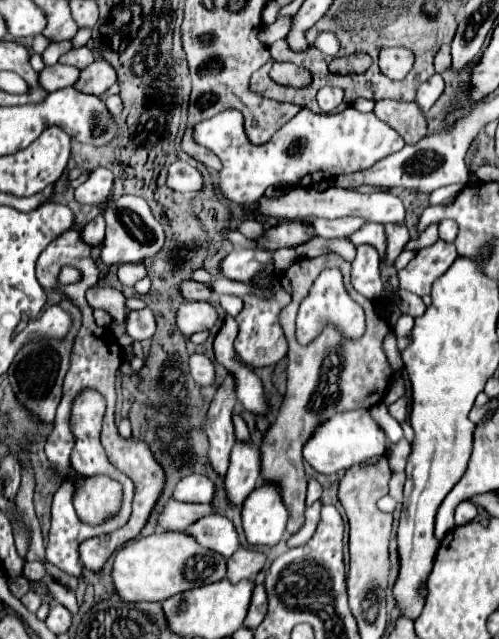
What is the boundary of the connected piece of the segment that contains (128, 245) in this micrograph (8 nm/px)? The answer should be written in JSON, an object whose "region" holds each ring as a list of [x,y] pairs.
{"region":[[[122,196],[118,198],[114,204],[110,200],[110,206],[106,210],[106,240],[102,246],[102,264],[112,266],[112,264],[136,264],[136,262],[144,262],[150,256],[156,256],[166,242],[166,234],[162,224],[154,218],[148,202],[144,198],[138,196]]]}

